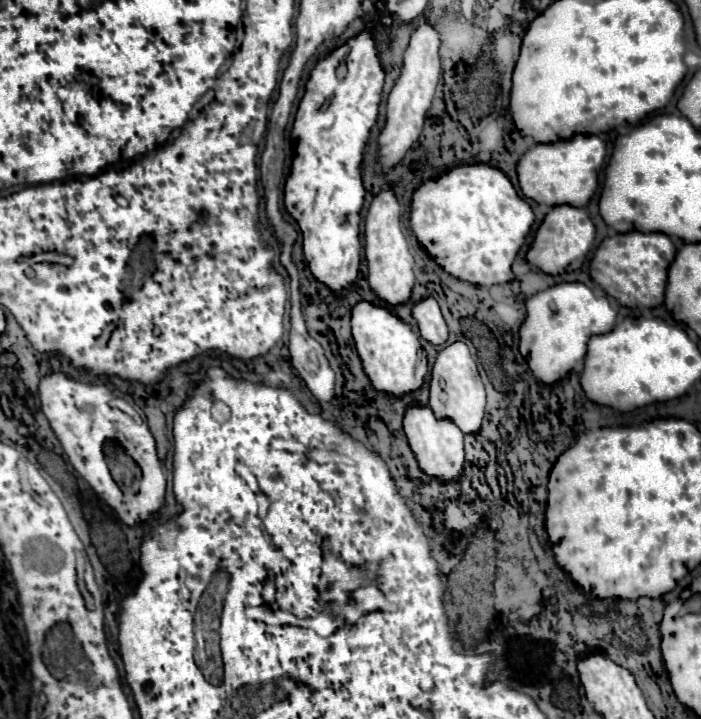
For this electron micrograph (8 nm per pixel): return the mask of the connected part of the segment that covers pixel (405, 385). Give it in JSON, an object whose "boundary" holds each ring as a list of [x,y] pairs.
{"boundary":[[[358,302],[352,308],[352,336],[356,340],[356,350],[362,358],[364,370],[372,382],[374,390],[386,394],[402,396],[422,386],[428,372],[426,350],[420,346],[418,334],[390,308],[376,306],[370,302]]]}

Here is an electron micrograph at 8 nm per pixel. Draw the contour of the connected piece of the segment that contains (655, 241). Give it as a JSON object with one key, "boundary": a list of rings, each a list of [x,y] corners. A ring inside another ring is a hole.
{"boundary":[[[626,232],[604,238],[598,246],[592,262],[590,276],[622,306],[628,308],[652,308],[664,302],[668,266],[674,260],[674,244],[662,232]]]}

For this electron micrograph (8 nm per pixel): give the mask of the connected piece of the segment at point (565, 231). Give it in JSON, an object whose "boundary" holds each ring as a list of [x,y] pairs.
{"boundary":[[[570,204],[554,206],[542,220],[536,232],[536,240],[526,254],[526,260],[530,266],[540,268],[546,274],[570,272],[572,268],[580,268],[584,264],[586,254],[590,252],[590,246],[594,242],[594,234],[596,234],[594,222],[590,220],[586,208],[576,208]]]}

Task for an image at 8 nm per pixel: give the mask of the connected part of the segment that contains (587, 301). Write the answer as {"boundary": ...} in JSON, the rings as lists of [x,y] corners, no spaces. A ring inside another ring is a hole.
{"boundary":[[[562,282],[550,286],[526,300],[526,320],[520,328],[520,354],[528,360],[530,370],[544,384],[566,376],[584,356],[590,336],[614,328],[616,312],[606,296],[594,294],[582,282]]]}

